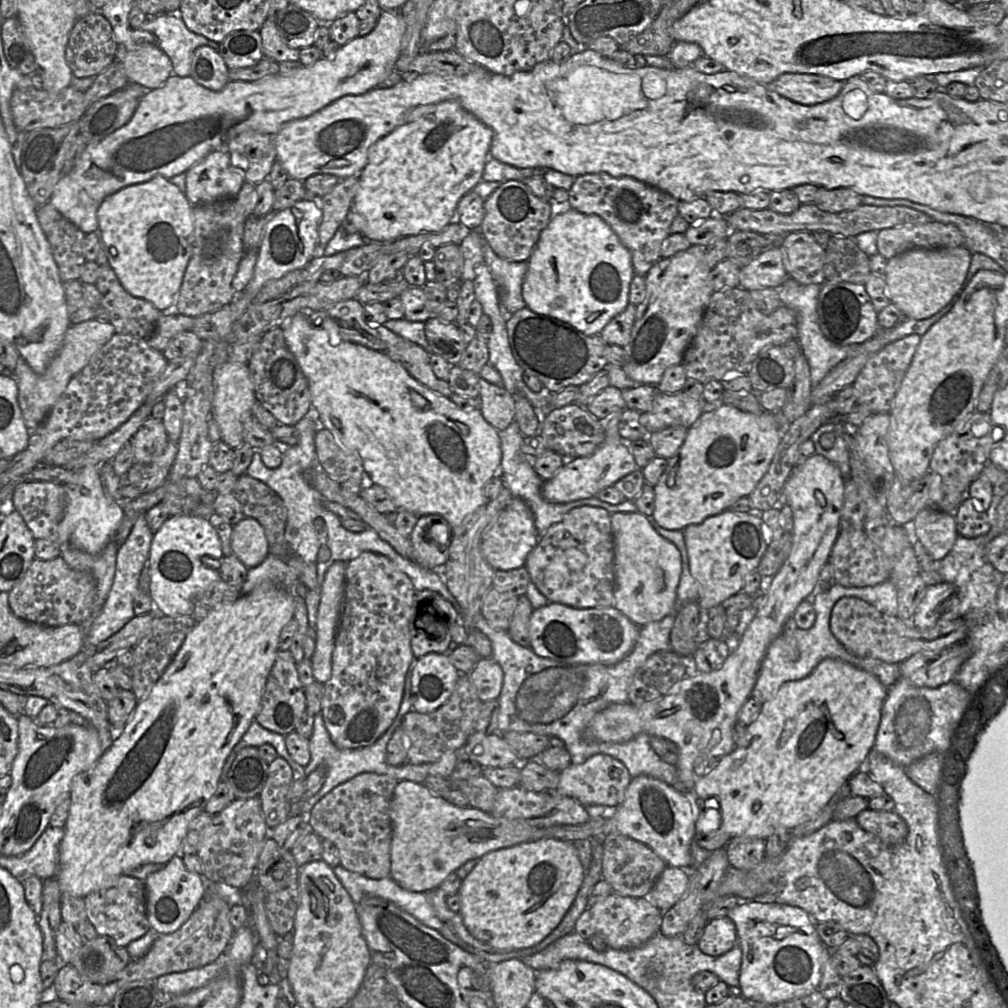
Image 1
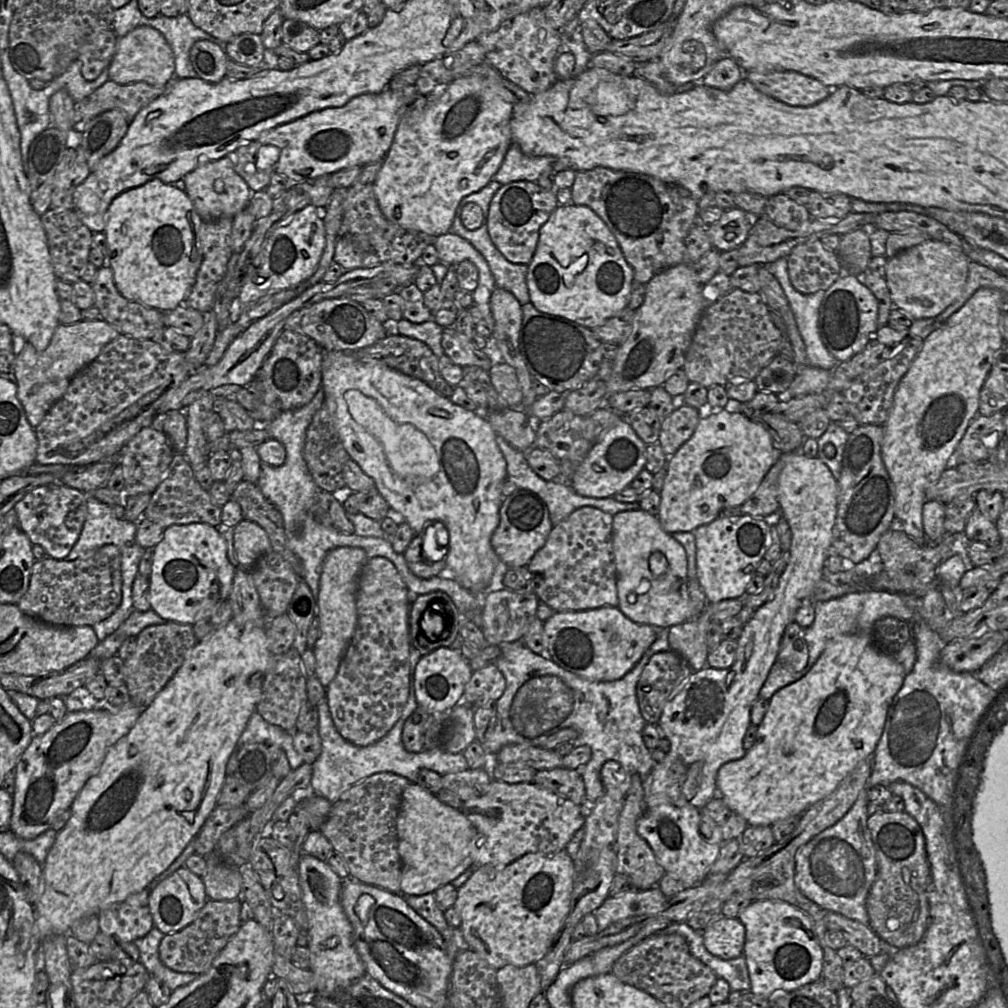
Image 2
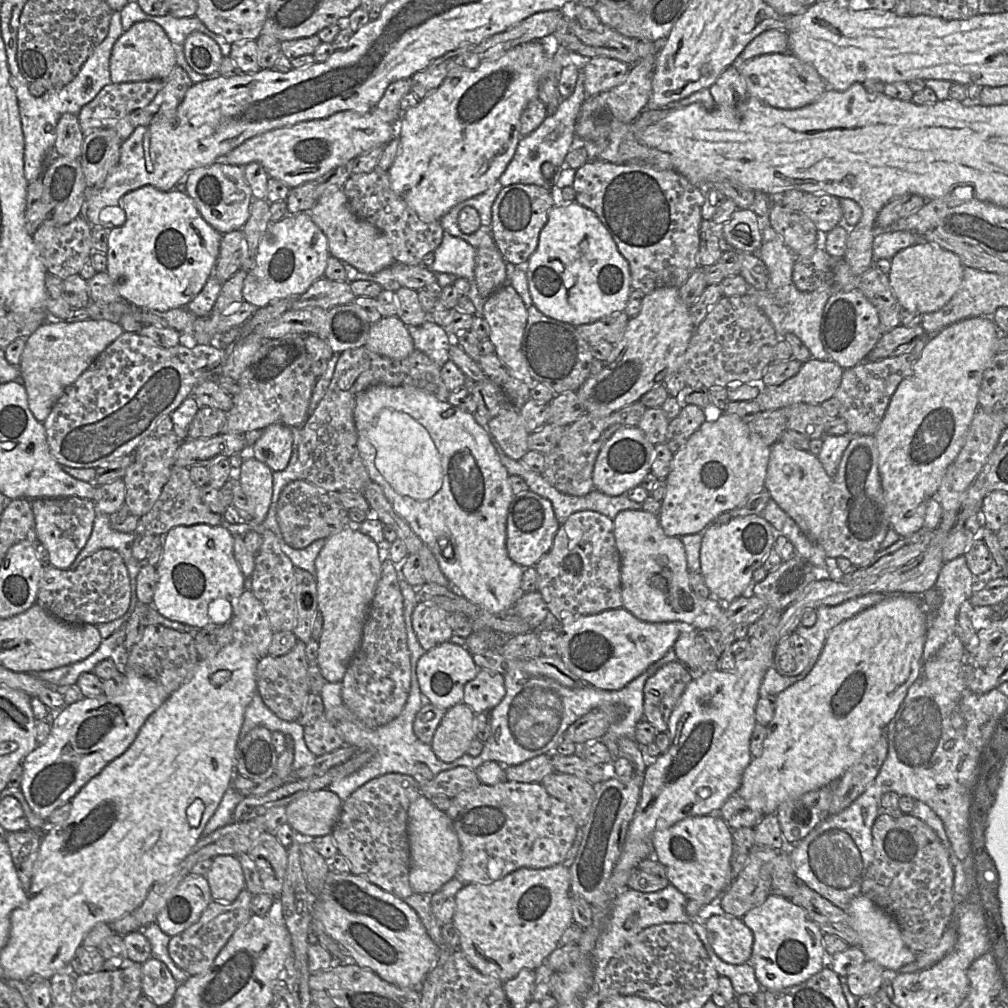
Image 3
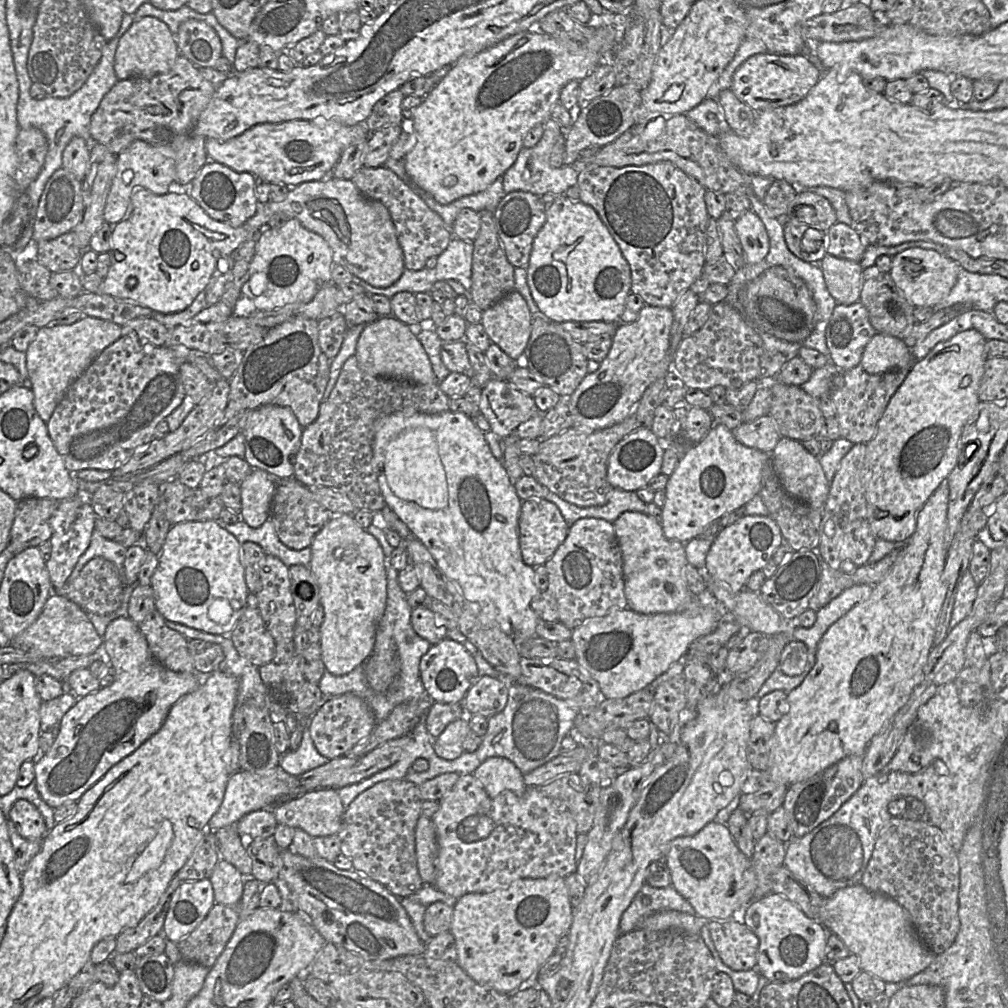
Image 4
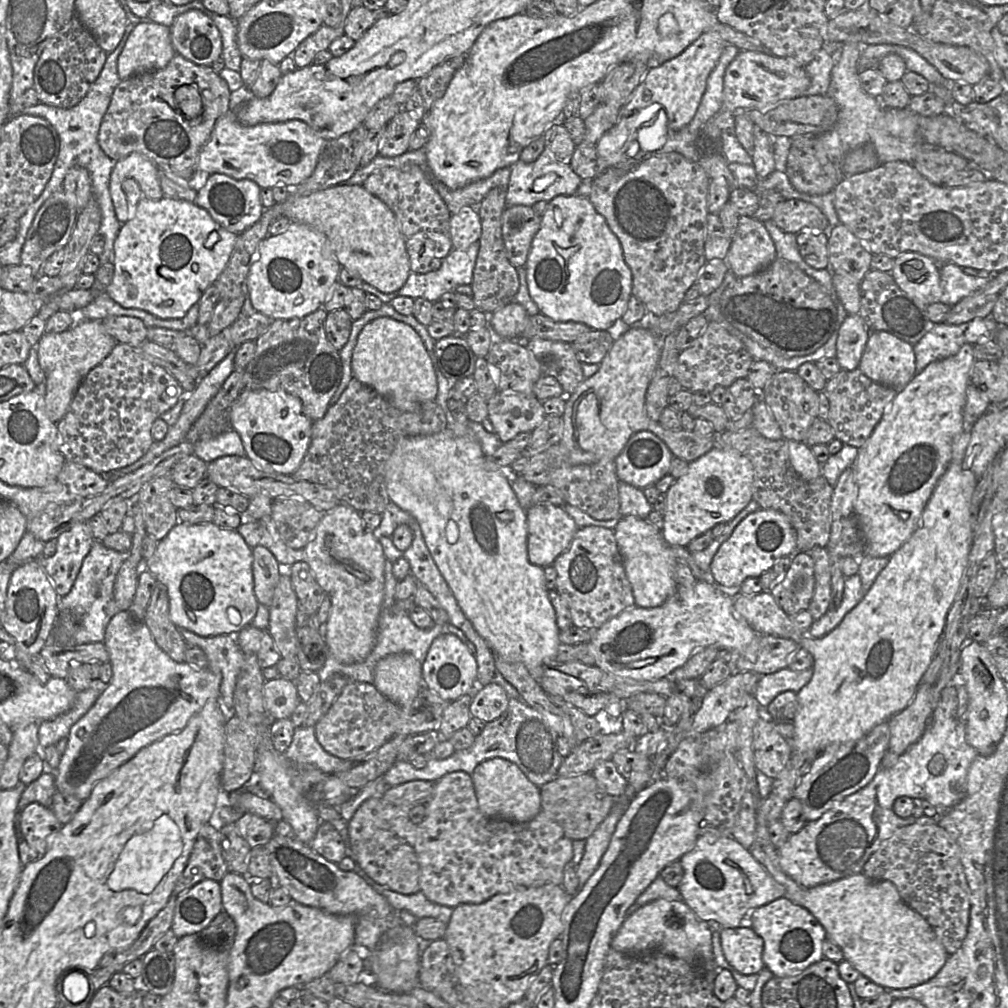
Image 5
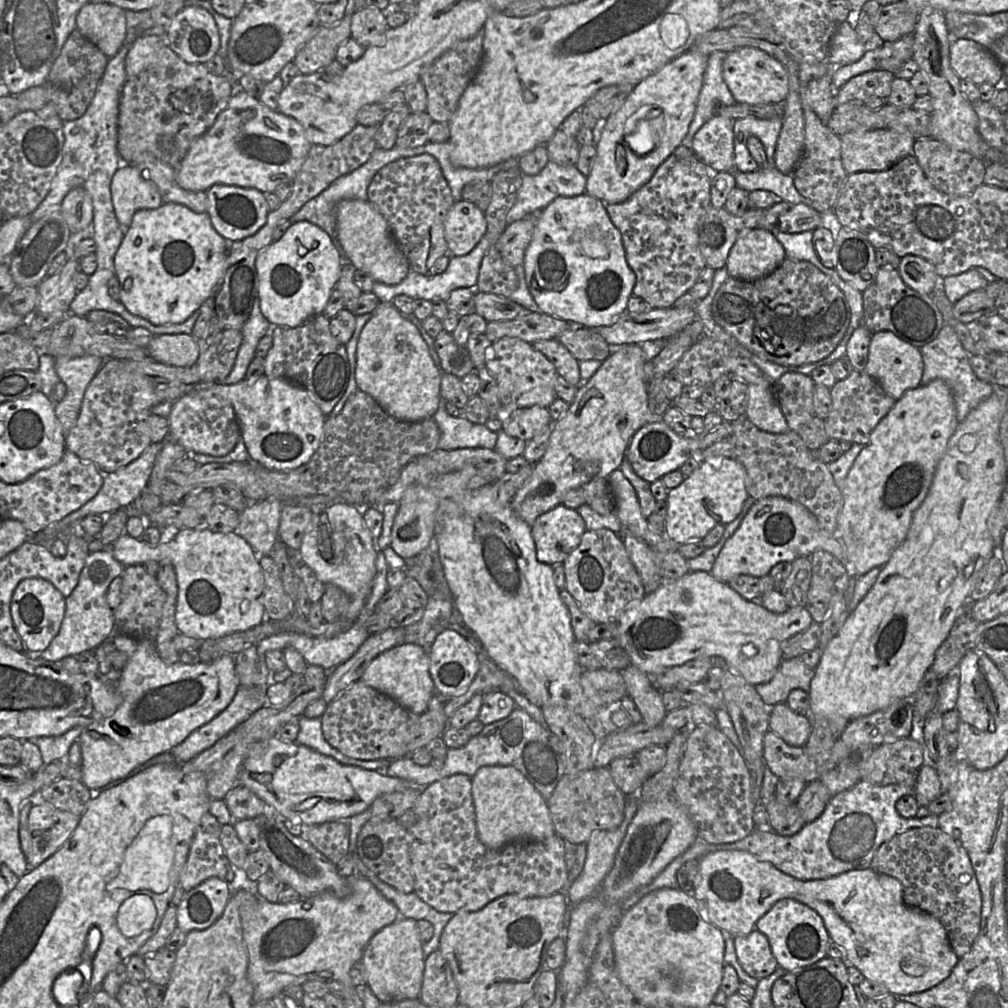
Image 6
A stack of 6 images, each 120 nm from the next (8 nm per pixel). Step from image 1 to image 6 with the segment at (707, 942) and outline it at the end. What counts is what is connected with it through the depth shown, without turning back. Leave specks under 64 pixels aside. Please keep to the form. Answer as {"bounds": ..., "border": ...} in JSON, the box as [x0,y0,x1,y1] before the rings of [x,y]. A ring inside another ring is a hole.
{"bounds":[734,929,777,980],"border":[[[754,929],[746,936],[734,938],[739,964],[749,976],[758,980],[770,976],[777,968],[768,938]]]}

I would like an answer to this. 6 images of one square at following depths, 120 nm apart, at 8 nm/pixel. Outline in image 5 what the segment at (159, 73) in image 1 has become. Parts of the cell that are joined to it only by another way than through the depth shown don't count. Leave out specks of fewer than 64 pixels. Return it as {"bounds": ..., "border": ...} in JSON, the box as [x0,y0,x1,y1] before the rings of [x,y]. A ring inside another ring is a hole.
{"bounds":[118,22,176,80],"border":[[[140,22],[128,36],[118,57],[118,74],[125,80],[135,74],[164,68],[176,54],[168,26]]]}

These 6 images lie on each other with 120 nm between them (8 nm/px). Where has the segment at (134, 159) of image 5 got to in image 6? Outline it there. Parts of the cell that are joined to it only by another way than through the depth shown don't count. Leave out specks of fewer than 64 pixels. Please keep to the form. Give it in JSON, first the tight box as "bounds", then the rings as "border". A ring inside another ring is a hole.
{"bounds":[111,165,164,235],"border":[[[121,165],[111,182],[115,214],[124,235],[134,214],[141,209],[157,209],[164,202],[157,187],[145,181],[134,165]]]}

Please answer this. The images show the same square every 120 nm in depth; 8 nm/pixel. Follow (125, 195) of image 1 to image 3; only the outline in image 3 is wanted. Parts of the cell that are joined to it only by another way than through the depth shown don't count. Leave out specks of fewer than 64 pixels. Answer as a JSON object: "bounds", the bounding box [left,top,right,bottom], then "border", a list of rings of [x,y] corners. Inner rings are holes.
{"bounds":[106,185,223,312],"border":[[[146,185],[125,194],[119,206],[126,213],[126,221],[121,226],[111,228],[106,253],[107,273],[119,295],[136,307],[159,312],[187,307],[214,275],[223,234],[202,217],[194,200],[186,192],[175,189],[161,191]]]}

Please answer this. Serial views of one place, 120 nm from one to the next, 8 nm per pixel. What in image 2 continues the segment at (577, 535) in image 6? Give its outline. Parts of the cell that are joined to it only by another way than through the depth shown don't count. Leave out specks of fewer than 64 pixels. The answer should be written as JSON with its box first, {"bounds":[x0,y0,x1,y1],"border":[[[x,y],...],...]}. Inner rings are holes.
{"bounds":[491,489,552,568],"border":[[[517,489],[503,498],[499,524],[492,534],[491,545],[508,568],[527,567],[535,553],[545,544],[552,528],[545,502],[529,490]]]}

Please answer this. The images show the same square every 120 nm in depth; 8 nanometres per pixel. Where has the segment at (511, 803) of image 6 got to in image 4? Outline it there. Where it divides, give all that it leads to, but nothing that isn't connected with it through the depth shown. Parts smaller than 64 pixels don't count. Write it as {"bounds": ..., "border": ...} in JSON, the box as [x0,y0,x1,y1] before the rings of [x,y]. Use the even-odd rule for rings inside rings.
{"bounds":[473,758,527,798],"border":[[[488,758],[475,770],[473,775],[492,798],[504,791],[522,795],[527,789],[521,771],[506,758]]]}

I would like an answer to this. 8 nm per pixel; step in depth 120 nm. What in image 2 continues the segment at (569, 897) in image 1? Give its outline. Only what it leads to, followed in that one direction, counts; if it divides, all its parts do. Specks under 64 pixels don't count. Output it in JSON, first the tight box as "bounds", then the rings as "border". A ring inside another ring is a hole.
{"bounds":[453,849,574,970],"border":[[[566,849],[555,854],[525,854],[502,870],[481,866],[458,889],[453,907],[461,918],[460,929],[469,949],[477,952],[498,970],[506,965],[524,967],[535,964],[565,922],[571,906],[574,884],[574,860]]]}

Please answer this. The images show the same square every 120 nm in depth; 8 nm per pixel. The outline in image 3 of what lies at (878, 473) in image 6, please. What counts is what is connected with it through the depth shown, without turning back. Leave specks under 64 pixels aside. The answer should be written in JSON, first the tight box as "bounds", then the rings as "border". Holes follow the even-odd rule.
{"bounds":[875,316,1000,536],"border":[[[976,316],[957,321],[941,329],[935,335],[930,336],[926,341],[921,354],[912,368],[912,373],[906,376],[898,385],[890,399],[885,415],[875,433],[875,439],[878,448],[878,468],[881,478],[881,484],[887,503],[887,516],[889,528],[894,529],[901,536],[908,536],[915,533],[924,526],[926,508],[929,500],[938,491],[946,469],[955,460],[959,454],[970,428],[971,422],[979,408],[978,393],[984,370],[987,368],[994,354],[996,353],[996,343],[1000,336],[1000,330],[994,323],[992,317]]]}

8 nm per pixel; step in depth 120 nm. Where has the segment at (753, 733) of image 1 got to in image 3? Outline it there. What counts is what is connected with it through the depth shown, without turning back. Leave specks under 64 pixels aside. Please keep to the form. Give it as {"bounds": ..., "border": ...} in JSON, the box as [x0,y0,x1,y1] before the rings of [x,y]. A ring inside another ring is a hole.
{"bounds":[737,594,927,815],"border":[[[889,594],[881,602],[871,606],[850,619],[847,619],[831,629],[826,638],[823,650],[809,674],[776,696],[774,717],[766,726],[767,733],[763,742],[761,756],[753,758],[743,773],[742,785],[737,795],[744,800],[762,800],[763,815],[776,814],[778,807],[785,801],[799,797],[807,792],[817,790],[837,781],[852,767],[863,754],[872,748],[882,735],[886,727],[896,714],[903,702],[909,687],[919,677],[922,669],[922,654],[927,632],[926,604],[921,595]]]}

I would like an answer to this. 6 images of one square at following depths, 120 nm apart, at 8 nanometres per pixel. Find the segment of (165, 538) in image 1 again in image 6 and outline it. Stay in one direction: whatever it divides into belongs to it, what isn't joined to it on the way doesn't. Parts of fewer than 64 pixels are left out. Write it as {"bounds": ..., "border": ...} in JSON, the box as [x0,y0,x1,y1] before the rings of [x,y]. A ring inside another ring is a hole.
{"bounds":[112,529,269,639],"border":[[[181,529],[168,543],[155,548],[124,533],[112,544],[112,555],[125,567],[149,561],[173,565],[178,584],[175,622],[187,637],[215,639],[269,620],[261,604],[264,580],[259,555],[235,532]]]}

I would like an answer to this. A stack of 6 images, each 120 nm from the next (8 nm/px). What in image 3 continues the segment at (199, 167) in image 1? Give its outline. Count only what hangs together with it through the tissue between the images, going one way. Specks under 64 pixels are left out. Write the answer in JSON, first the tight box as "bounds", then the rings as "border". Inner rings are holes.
{"bounds":[186,156,255,234],"border":[[[226,156],[215,163],[192,170],[186,175],[186,193],[194,200],[202,217],[218,232],[226,234],[242,230],[250,216],[255,199],[243,167],[228,164]]]}

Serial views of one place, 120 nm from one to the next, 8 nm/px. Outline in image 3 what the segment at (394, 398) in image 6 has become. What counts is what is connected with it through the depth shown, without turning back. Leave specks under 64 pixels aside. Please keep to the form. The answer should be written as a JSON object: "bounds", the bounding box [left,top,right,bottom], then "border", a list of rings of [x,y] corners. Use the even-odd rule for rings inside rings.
{"bounds":[364,316,416,359],"border":[[[398,316],[382,317],[371,324],[364,346],[392,359],[404,359],[416,349],[407,325]]]}

